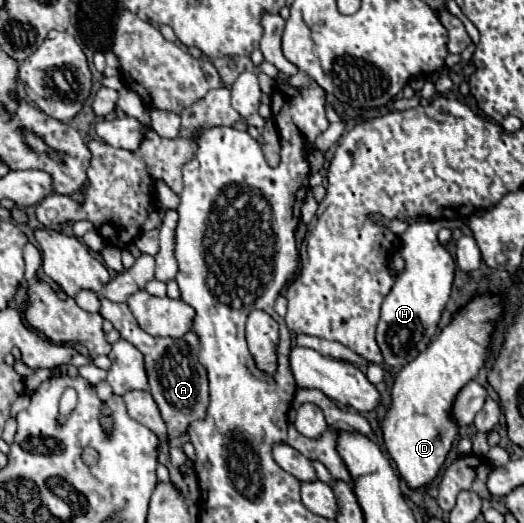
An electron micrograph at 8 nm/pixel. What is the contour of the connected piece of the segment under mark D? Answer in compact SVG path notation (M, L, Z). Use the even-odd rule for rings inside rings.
M474 297L448 327L414 361L402 367L392 387L392 407L382 423L384 443L408 487L430 483L442 467L454 439L456 423L448 417L456 393L476 377L488 357L494 323L502 315L500 297Z

